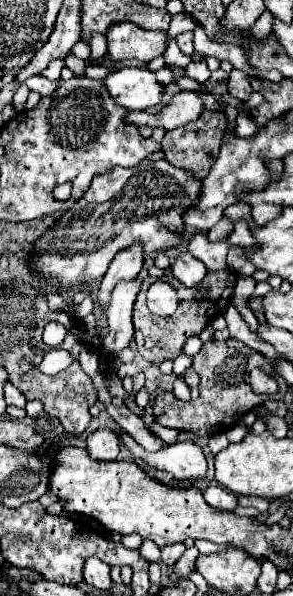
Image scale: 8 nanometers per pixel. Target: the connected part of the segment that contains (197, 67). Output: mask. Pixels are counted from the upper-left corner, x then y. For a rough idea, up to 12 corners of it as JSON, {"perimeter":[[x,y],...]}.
{"perimeter":[[204,59],[192,61],[184,71],[198,83],[210,77]]}

